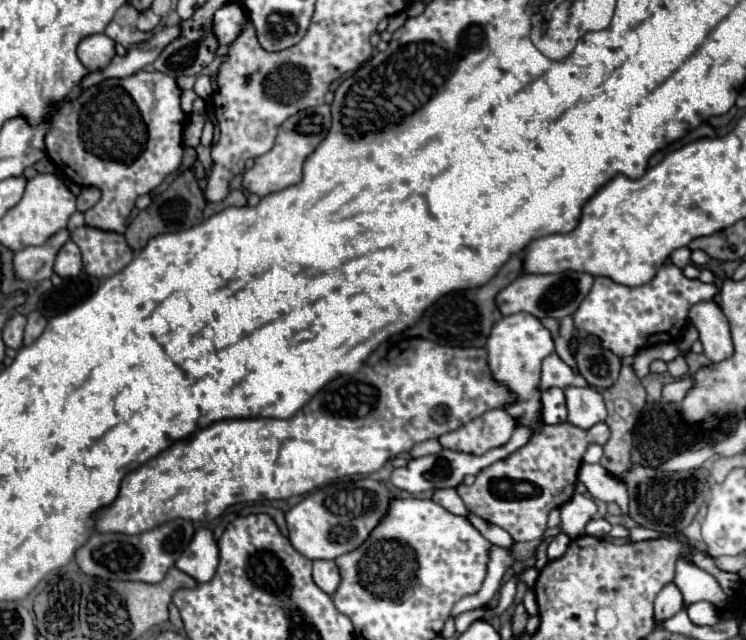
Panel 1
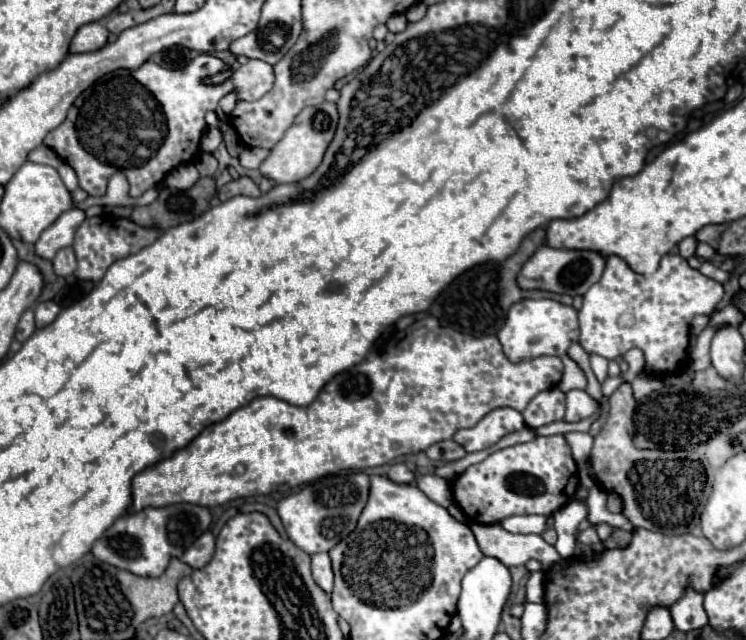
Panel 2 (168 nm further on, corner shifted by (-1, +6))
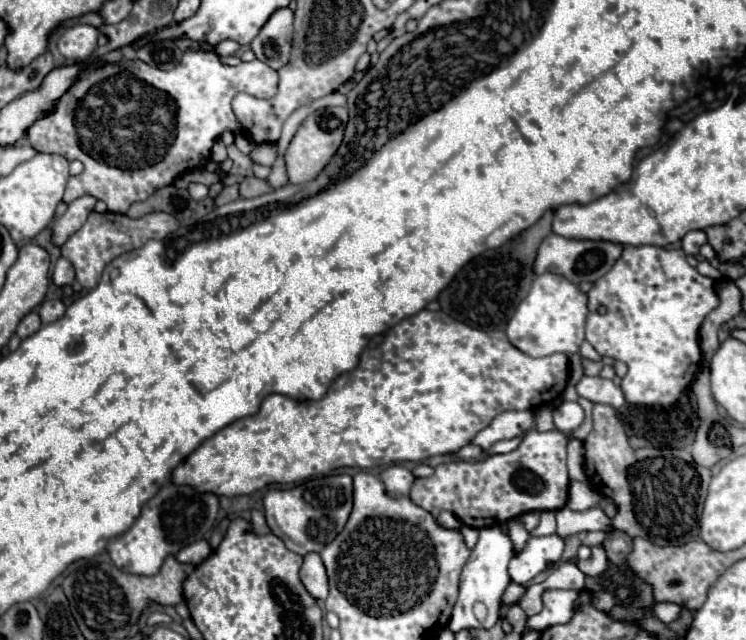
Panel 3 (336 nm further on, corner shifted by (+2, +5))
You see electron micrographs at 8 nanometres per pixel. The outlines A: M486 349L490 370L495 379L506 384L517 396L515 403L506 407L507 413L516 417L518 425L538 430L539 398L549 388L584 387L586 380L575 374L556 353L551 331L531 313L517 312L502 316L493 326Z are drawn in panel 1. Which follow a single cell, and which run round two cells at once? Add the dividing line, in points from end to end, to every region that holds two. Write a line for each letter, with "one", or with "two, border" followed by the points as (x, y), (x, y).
A: two, border (553, 353), (549, 353), (542, 360), (540, 375), (537, 381), (537, 388), (540, 391)

